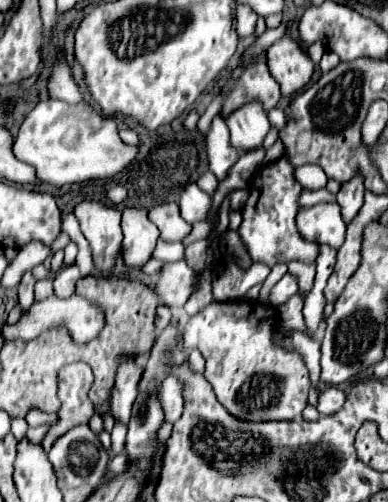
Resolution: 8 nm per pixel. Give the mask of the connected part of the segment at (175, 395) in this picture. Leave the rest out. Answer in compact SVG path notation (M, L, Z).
M176 375L166 377L164 385L160 387L160 401L166 413L166 421L176 423L184 411L184 383Z

